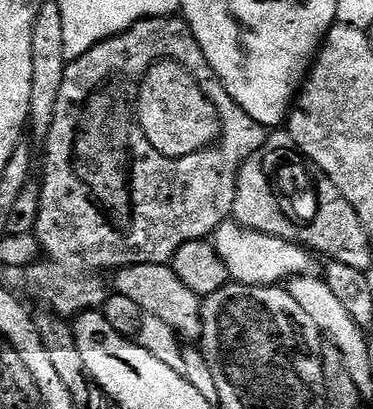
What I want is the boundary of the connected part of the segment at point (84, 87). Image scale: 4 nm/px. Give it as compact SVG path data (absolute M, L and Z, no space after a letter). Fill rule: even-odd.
M180 16L144 18L138 24L130 27L126 33L119 34L116 38L108 38L105 42L100 42L94 48L90 48L90 52L86 52L81 58L74 58L69 61L66 68L66 76L62 76L62 92L58 92L58 104L54 112L52 127L46 141L43 143L43 146L45 145L44 183L40 186L40 211L36 214L36 227L34 227L39 249L43 253L44 250L48 253L49 262L37 260L31 266L27 267L26 270L26 275L28 274L29 280L32 281L33 288L40 293L40 298L44 301L43 305L51 310L53 314L58 314L62 318L72 320L81 314L99 311L104 303L108 301L110 294L106 286L106 291L104 291L103 284L92 274L98 273L99 270L115 272L127 266L137 266L138 264L158 264L162 266L171 263L173 256L178 252L178 248L182 248L182 244L207 239L216 233L216 230L222 223L232 218L232 209L234 208L234 200L236 199L236 181L240 175L240 168L244 166L245 161L254 152L258 152L258 149L262 148L265 144L268 130L267 127L258 124L223 88L212 90L212 82L214 86L214 75L210 68L210 62L207 60L205 52L202 51L202 46L199 44L197 37L194 36L194 32L188 22ZM163 61L182 64L195 77L196 83L203 90L203 95L211 100L219 112L221 119L224 121L223 142L225 142L224 144L219 143L216 152L213 152L208 158L191 158L190 156L186 156L185 158L164 158L162 152L158 152L158 148L154 148L150 144L150 140L146 140L146 132L142 132L140 115L138 113L140 85L148 69L156 62Z

